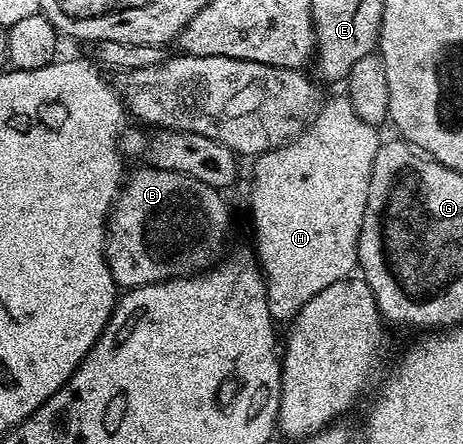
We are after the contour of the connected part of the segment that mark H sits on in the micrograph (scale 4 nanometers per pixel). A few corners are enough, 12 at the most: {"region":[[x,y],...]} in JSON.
{"region":[[349,96],[255,160],[271,314],[358,264],[379,130]]}

